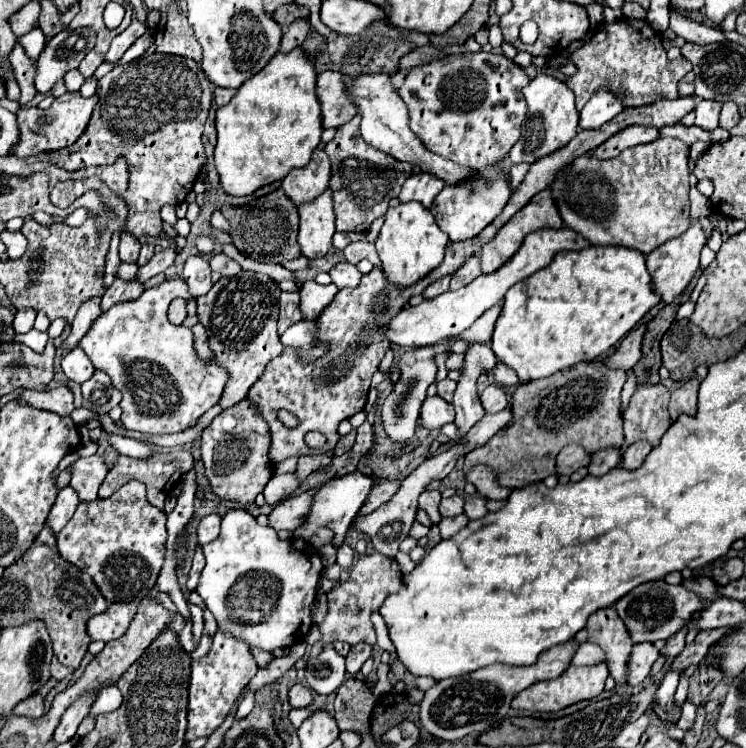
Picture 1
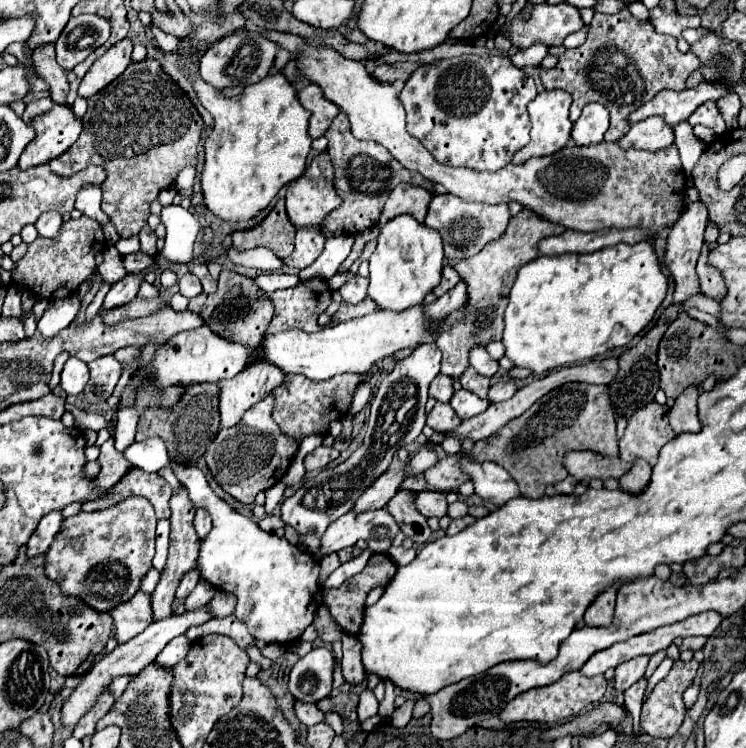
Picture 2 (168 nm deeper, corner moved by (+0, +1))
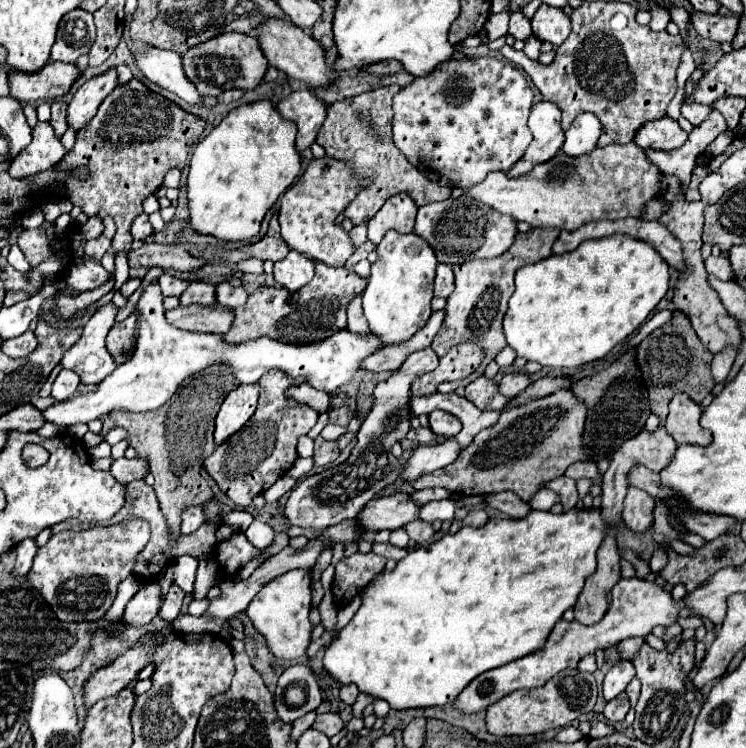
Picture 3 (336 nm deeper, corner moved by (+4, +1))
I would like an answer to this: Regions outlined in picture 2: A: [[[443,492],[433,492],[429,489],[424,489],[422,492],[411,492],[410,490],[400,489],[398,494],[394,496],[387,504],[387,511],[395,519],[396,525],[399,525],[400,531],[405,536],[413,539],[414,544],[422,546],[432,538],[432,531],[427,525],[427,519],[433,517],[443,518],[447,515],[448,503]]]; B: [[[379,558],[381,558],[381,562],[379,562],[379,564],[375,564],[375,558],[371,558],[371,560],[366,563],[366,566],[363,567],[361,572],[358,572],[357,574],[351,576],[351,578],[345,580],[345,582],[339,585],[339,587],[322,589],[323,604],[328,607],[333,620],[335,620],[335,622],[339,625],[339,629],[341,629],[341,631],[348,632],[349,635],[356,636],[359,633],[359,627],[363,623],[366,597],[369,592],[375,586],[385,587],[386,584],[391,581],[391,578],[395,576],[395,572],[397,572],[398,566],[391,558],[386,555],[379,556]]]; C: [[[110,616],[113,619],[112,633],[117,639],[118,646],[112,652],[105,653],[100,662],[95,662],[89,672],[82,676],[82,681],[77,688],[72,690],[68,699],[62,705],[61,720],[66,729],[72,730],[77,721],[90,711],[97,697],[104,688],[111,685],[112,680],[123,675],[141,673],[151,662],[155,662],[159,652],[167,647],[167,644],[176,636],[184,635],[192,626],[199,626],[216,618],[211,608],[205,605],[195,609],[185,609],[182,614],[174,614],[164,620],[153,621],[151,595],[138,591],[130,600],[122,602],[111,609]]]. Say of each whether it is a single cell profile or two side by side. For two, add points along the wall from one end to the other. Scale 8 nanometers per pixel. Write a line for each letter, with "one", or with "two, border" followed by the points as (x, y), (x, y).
A: two, border (415, 493), (413, 496), (414, 507), (427, 518)
B: one
C: two, border (153, 621), (137, 635), (118, 644)

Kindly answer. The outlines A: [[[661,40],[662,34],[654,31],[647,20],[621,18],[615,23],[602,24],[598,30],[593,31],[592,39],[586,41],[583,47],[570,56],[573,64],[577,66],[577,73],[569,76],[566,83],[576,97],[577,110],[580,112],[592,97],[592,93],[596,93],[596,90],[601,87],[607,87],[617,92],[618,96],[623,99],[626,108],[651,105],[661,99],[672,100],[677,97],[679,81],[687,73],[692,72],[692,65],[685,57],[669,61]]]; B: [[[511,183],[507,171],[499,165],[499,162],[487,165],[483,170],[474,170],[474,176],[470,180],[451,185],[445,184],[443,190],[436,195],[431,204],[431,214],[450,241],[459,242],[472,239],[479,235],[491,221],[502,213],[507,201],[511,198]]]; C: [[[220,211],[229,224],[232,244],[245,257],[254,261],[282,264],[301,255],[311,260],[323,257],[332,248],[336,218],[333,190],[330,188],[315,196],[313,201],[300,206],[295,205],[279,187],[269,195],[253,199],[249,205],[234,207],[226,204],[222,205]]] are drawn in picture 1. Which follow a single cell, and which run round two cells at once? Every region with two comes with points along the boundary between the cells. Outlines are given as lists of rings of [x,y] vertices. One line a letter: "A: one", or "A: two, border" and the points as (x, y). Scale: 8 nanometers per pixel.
A: one
B: one
C: two, border (298, 206), (299, 222), (296, 241), (302, 254)

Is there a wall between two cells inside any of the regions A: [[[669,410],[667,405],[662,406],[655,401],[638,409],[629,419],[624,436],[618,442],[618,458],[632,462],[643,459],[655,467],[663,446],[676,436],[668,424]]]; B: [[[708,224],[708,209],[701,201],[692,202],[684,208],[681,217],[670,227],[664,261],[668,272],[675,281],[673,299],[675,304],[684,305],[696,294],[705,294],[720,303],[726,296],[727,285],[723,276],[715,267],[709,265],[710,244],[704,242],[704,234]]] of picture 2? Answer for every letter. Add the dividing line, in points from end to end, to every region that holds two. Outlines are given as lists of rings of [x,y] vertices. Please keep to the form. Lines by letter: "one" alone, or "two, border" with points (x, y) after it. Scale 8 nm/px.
A: one
B: two, border (704, 242), (694, 265), (701, 292)

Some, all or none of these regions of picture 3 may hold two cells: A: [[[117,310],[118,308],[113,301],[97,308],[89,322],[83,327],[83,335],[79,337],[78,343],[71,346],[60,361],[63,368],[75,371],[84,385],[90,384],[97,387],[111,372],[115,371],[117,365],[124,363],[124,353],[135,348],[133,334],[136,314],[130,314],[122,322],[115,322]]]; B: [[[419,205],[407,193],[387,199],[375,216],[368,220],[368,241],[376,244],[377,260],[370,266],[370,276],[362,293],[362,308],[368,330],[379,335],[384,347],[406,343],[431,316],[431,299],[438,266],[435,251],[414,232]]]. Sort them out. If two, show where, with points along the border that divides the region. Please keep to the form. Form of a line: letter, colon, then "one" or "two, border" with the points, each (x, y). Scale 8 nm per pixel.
A: two, border (114, 321), (106, 333), (105, 346), (112, 355), (116, 365)
B: two, border (413, 231), (403, 233), (391, 228), (380, 239), (378, 245)

